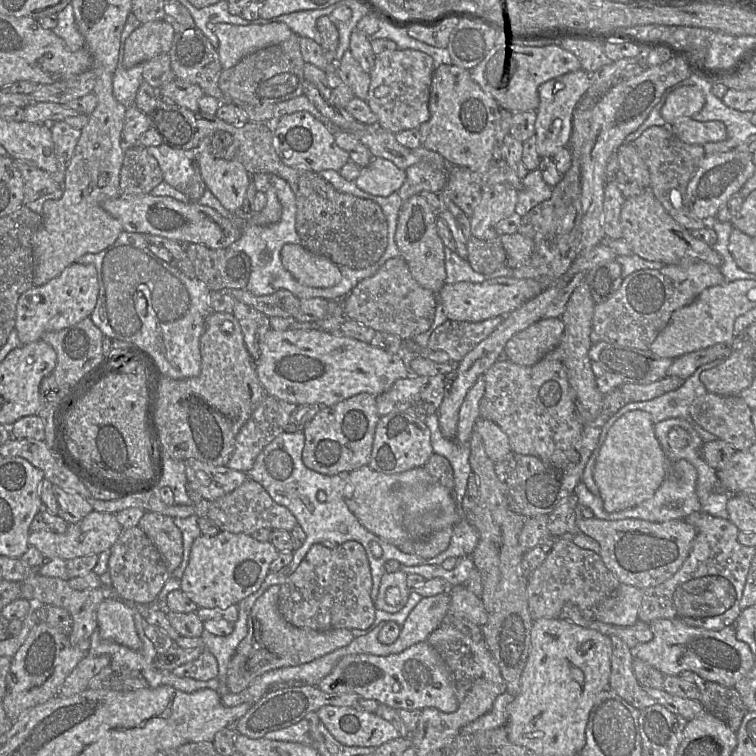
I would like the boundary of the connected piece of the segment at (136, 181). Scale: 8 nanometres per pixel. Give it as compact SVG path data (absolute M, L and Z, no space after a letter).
M140 144L126 147L120 172L120 194L150 194L163 180L158 161L146 147Z

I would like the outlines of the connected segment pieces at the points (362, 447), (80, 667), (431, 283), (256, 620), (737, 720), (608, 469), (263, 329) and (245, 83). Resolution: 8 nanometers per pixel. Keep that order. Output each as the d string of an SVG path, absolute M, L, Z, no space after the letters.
M360 393L345 399L333 406L322 408L304 428L305 444L302 451L304 465L324 475L336 475L341 472L351 472L368 465L372 453L375 429L380 415L376 407L377 397L369 393Z
M87 655L73 669L65 679L58 696L71 697L81 693L88 688L89 682L100 671L110 665L110 657L107 655L91 656Z
M416 194L402 205L399 213L395 242L400 256L408 265L413 278L423 287L436 294L445 285L446 268L444 244L436 227L437 212L425 198Z
M280 585L270 586L254 603L248 616L248 632L237 647L227 668L226 685L233 694L245 690L257 677L265 672L298 666L318 659L354 639L349 629L313 630L298 628L288 623L278 609Z
M682 671L677 676L695 684L704 710L724 722L736 733L748 709L733 687L725 687L705 680L691 671Z
M643 410L625 413L610 427L599 447L593 479L603 508L608 513L639 505L653 496L669 469L669 462L655 436L650 414Z
M237 302L233 315L238 320L246 348L256 362L266 333L271 329L270 317L243 302Z
M293 33L287 40L257 50L230 69L222 70L219 88L229 102L241 101L251 105L271 105L303 94L304 60L300 52L300 36Z

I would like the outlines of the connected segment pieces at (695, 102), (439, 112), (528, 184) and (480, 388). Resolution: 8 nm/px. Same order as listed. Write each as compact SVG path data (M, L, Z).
M683 86L673 91L661 110L667 126L682 117L692 117L699 113L705 104L705 97L697 86Z
M441 64L433 71L430 118L418 128L421 146L439 153L453 167L484 171L494 162L495 134L501 109L500 104L472 79L470 70Z
M540 170L530 171L522 179L523 188L519 191L519 199L516 204L515 212L522 217L532 208L548 200L552 196L553 188L543 179Z
M484 375L480 376L468 391L460 407L457 423L456 441L467 443L474 431L475 423L480 418L479 405L485 391Z

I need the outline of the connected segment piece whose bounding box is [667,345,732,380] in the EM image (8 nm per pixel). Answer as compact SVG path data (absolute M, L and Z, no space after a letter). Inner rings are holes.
M714 345L698 351L686 353L673 360L668 369L667 376L678 376L683 380L690 377L700 366L716 359L724 359L732 349L730 345Z

